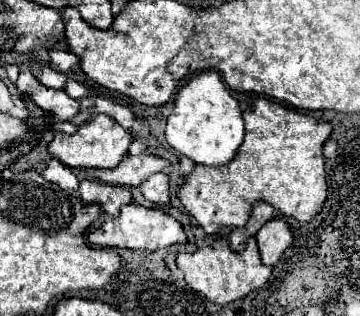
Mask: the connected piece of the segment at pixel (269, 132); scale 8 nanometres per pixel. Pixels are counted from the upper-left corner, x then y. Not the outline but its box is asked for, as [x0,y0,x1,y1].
[179,98,331,234]

